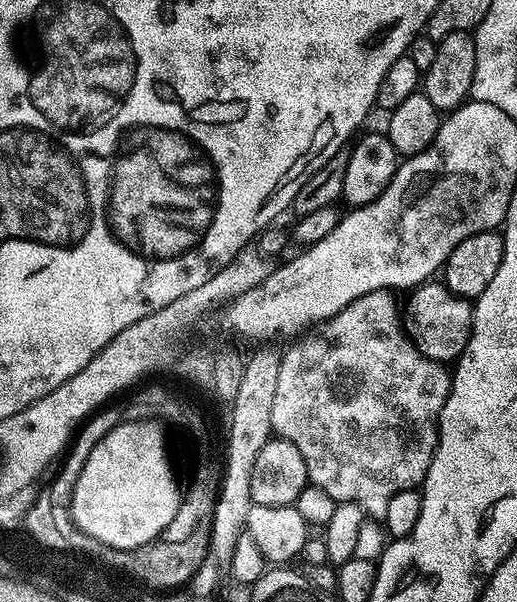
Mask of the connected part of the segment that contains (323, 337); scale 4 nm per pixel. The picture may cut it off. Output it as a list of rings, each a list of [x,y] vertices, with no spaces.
[[[391,291],[365,293],[357,297],[357,301],[341,309],[341,313],[337,313],[332,319],[320,322],[306,333],[300,334],[294,340],[296,343],[283,351],[281,374],[277,377],[277,394],[273,400],[271,430],[278,438],[297,445],[297,453],[305,457],[308,480],[314,486],[325,489],[325,493],[329,493],[329,497],[333,497],[336,504],[356,503],[363,510],[364,516],[371,518],[372,515],[375,521],[381,521],[385,517],[385,509],[389,509],[389,501],[394,495],[402,491],[414,491],[426,479],[435,447],[439,444],[439,414],[451,392],[452,372],[436,359],[423,354],[416,346],[414,338],[408,332],[407,335],[403,332],[403,323],[399,320],[399,307],[395,304],[393,296]]]

